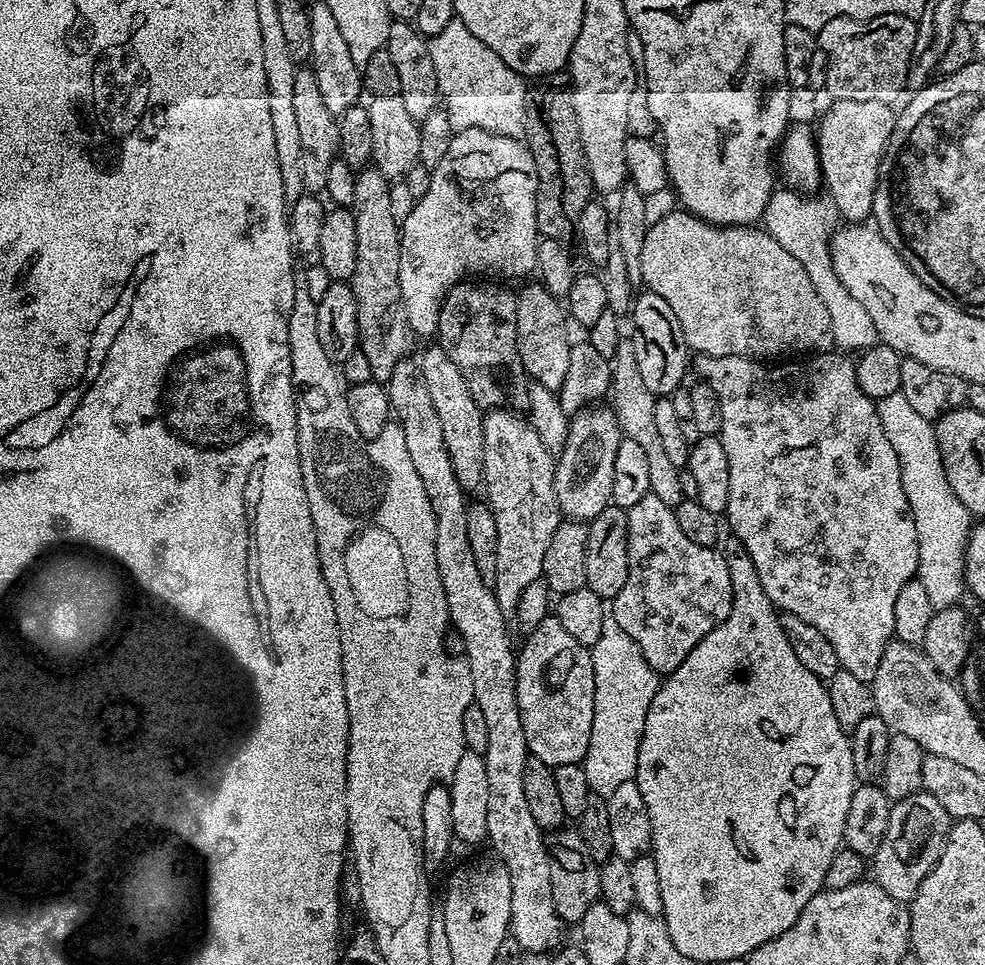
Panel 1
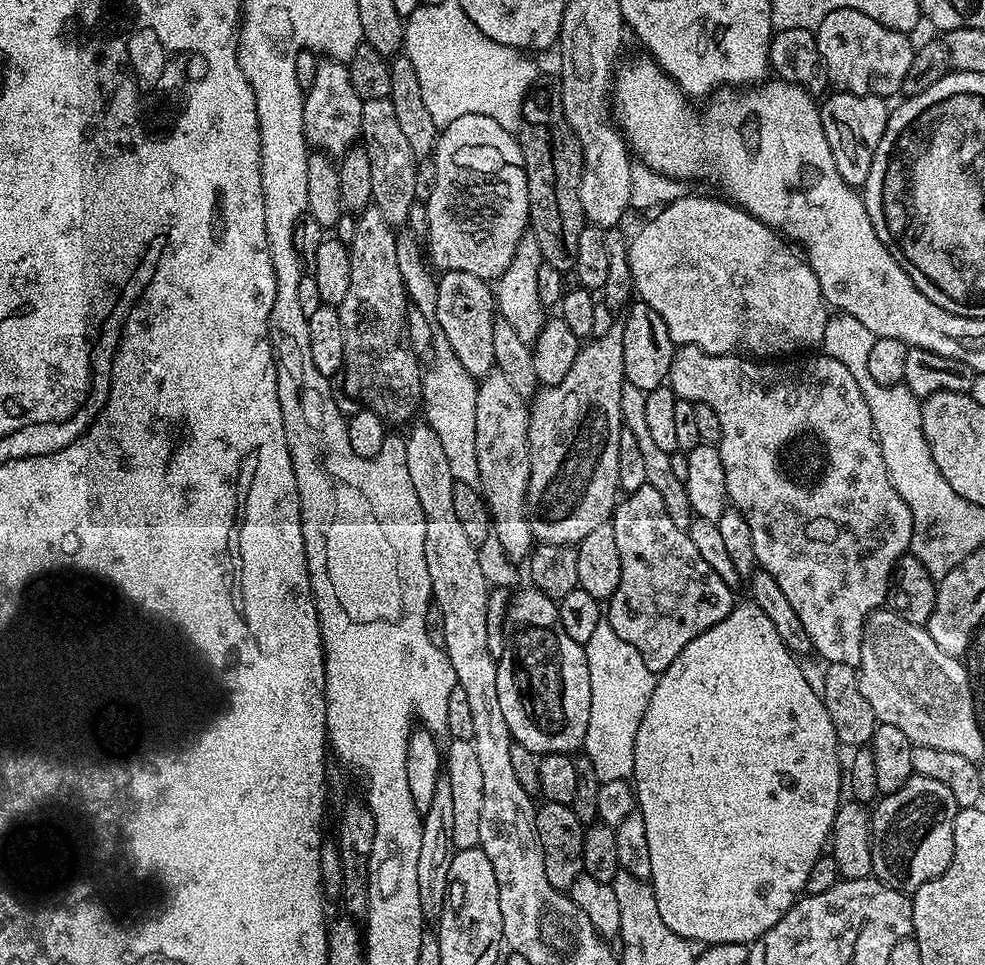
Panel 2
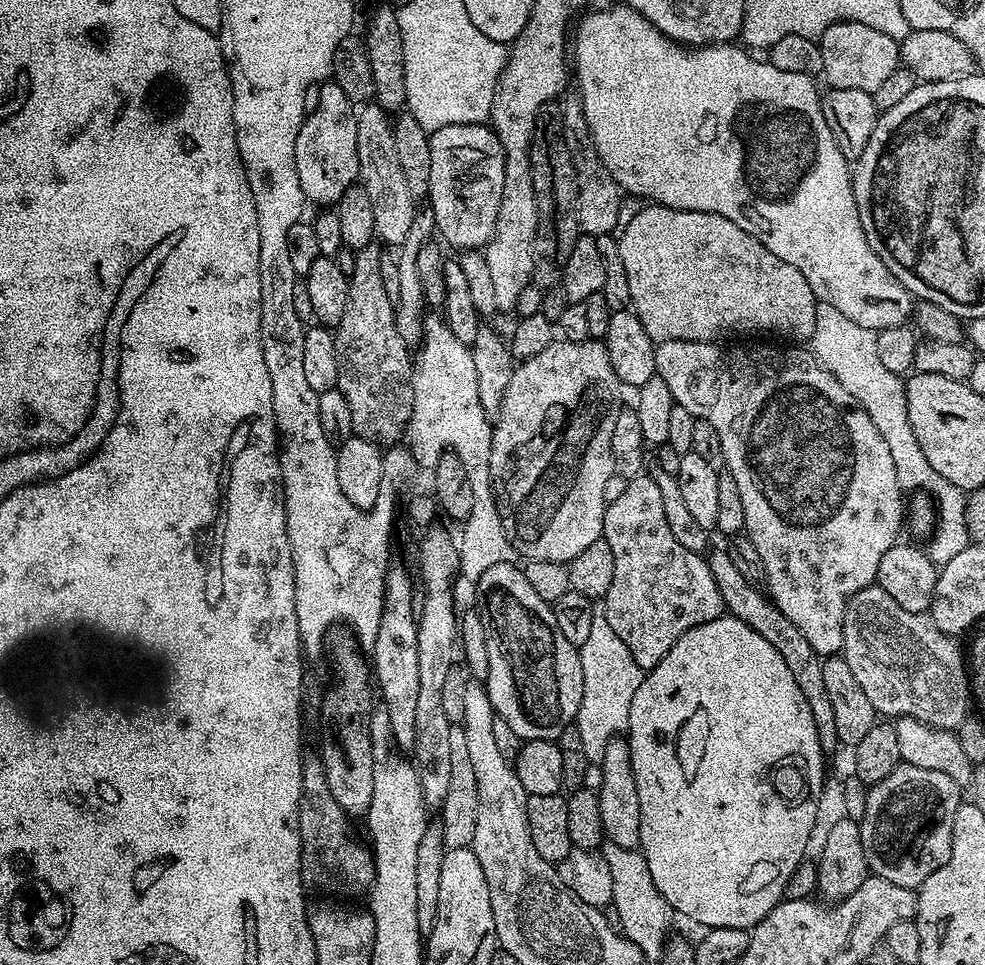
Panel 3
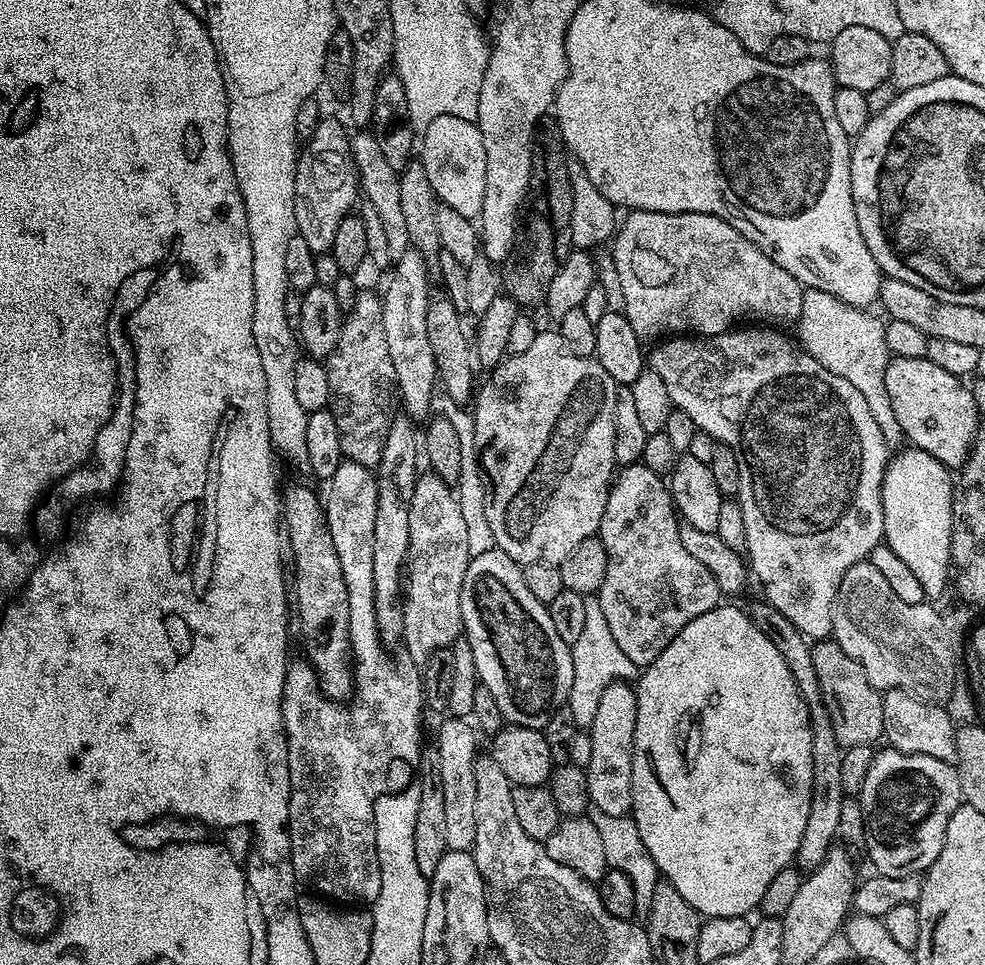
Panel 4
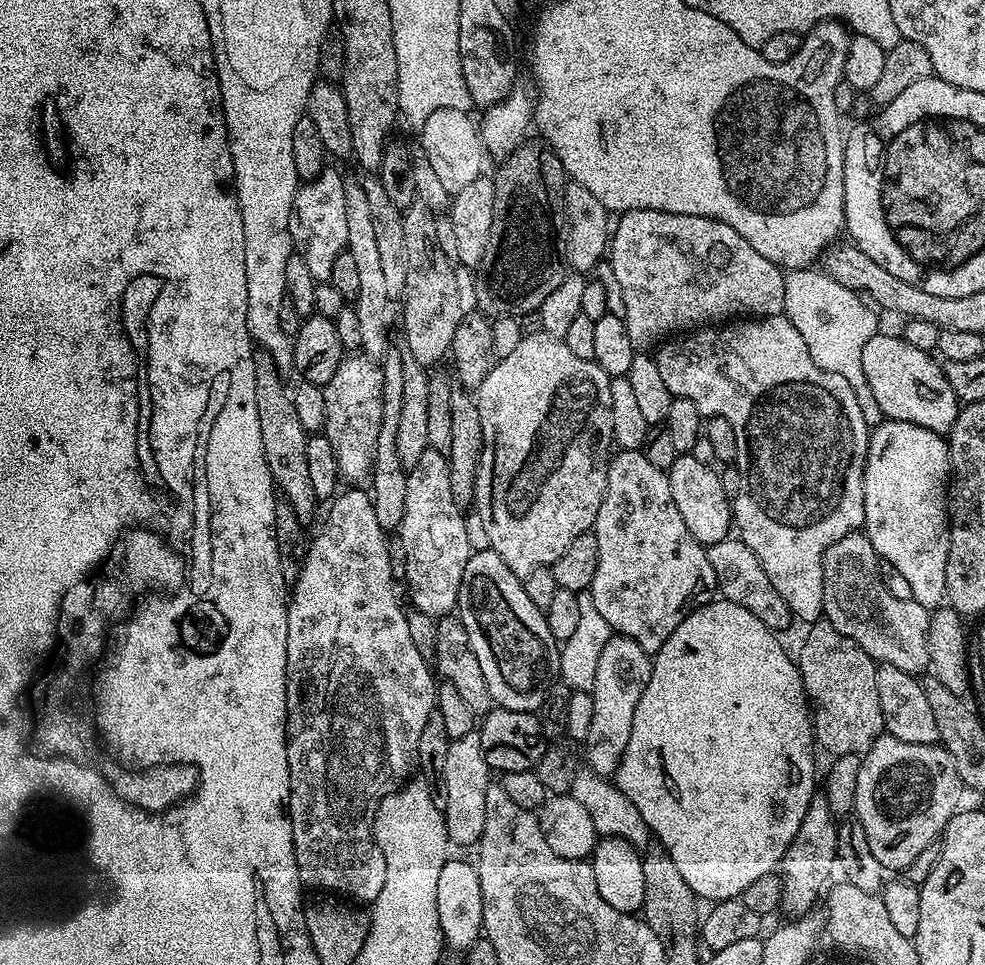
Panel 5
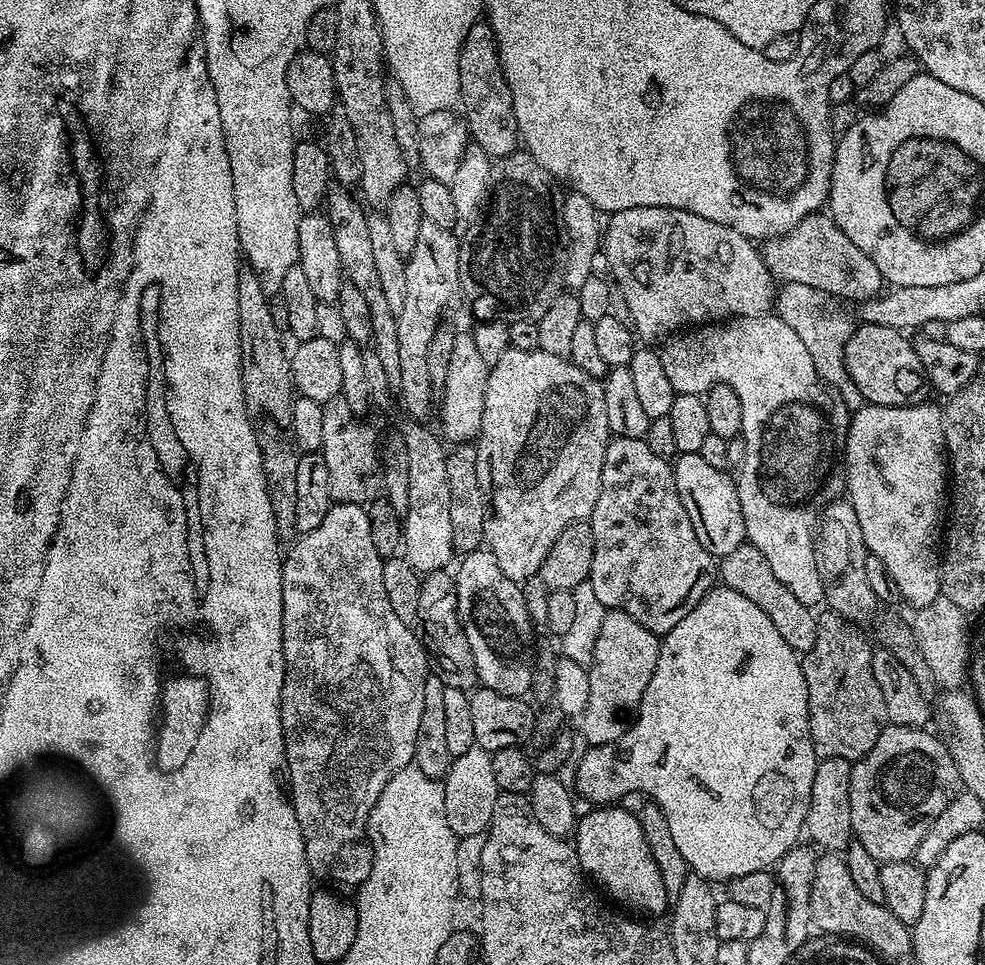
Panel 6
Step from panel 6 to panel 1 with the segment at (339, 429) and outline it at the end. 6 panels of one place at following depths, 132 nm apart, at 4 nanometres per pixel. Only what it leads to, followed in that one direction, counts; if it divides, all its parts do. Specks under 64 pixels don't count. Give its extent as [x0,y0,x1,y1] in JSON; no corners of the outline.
[351,166,414,382]

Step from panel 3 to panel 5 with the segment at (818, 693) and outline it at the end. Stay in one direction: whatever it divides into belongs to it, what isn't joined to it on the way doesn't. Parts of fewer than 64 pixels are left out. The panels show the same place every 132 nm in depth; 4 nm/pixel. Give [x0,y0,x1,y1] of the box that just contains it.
[778,794,838,917]

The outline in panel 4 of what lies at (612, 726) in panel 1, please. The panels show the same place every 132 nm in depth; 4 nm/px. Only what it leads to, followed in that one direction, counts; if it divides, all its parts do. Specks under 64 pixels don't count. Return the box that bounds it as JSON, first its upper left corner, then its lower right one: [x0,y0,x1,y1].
[566,595,638,730]

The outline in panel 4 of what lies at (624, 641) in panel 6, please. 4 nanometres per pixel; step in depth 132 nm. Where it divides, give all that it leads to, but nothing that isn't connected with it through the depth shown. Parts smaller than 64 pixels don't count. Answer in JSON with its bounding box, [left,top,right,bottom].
[587,682,638,816]

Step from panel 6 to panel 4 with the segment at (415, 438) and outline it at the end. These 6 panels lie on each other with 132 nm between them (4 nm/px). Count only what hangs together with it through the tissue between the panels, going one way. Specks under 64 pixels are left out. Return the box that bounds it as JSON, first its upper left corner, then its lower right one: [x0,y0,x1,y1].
[404,474,469,666]

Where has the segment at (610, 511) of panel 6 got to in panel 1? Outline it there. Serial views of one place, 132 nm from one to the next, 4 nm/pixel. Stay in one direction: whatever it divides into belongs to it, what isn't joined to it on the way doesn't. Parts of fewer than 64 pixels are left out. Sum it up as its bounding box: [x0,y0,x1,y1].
[610,495,732,674]

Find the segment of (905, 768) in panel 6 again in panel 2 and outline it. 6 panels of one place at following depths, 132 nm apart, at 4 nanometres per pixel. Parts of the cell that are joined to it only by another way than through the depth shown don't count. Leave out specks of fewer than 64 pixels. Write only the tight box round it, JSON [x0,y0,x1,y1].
[871,775,958,894]

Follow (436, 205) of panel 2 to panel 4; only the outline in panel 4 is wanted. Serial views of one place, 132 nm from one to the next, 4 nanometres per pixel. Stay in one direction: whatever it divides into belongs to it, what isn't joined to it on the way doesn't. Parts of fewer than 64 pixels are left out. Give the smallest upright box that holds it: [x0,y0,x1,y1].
[418,116,486,221]

